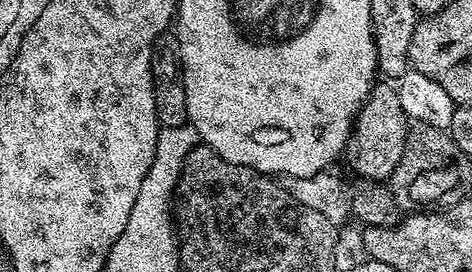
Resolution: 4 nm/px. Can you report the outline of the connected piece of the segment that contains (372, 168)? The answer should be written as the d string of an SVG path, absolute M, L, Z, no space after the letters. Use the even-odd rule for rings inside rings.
M377 85L369 101L365 102L356 119L350 139L352 166L361 175L361 179L383 183L391 179L392 173L404 156L410 137L410 119L402 108L402 100L395 89Z

